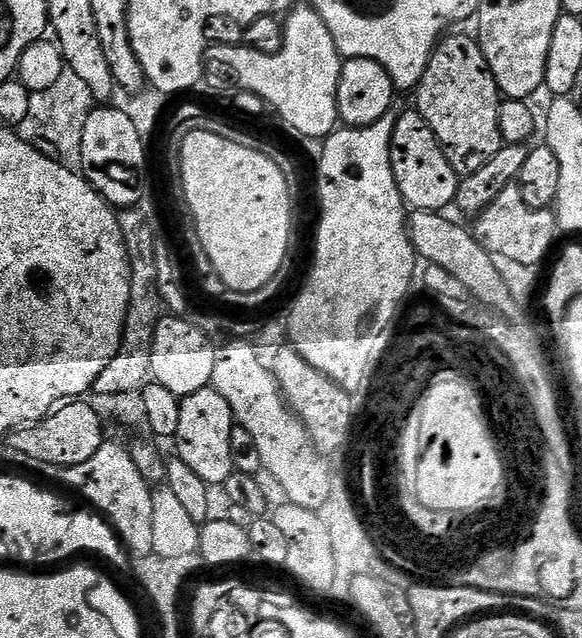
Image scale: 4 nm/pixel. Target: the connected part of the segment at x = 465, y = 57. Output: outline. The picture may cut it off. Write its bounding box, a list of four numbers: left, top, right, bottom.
[414,35,505,178]

